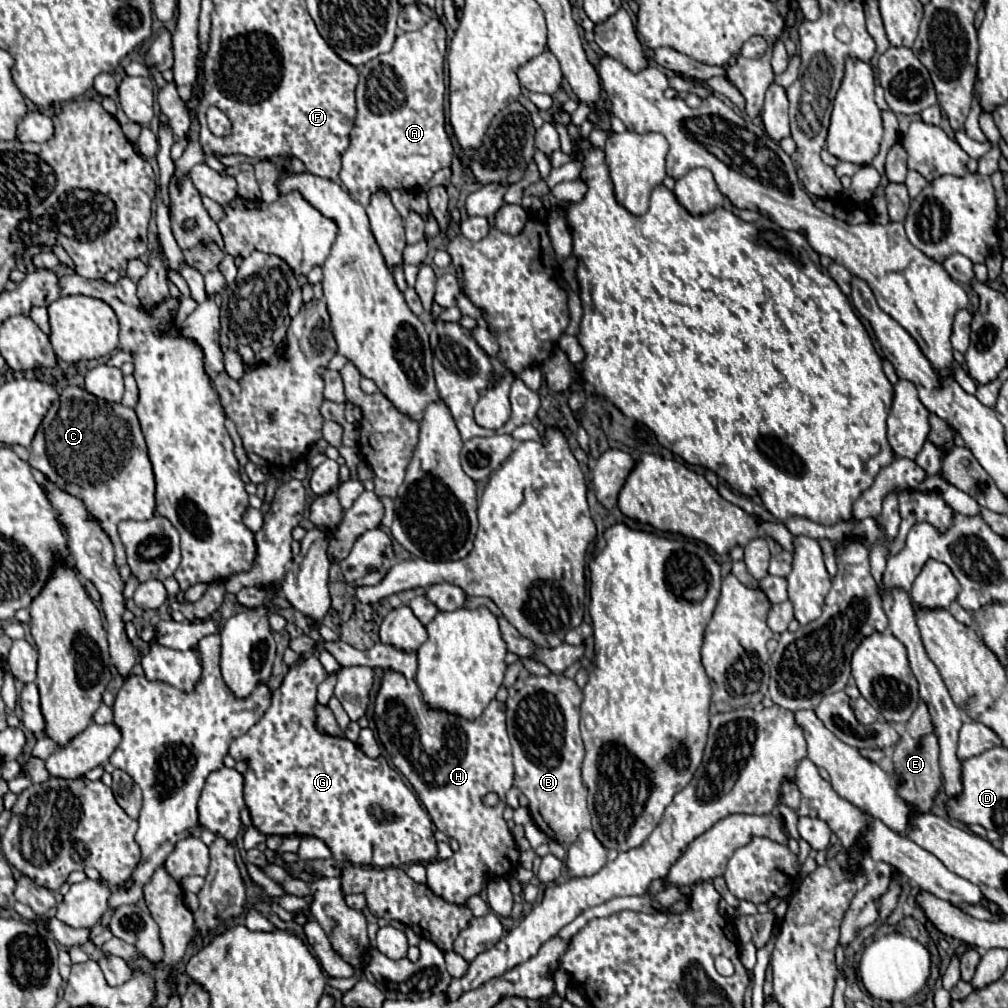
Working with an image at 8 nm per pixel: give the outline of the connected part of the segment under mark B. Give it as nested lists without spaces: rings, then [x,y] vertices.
[[[563,674],[549,676],[519,676],[517,682],[509,688],[507,698],[507,734],[513,748],[515,760],[515,786],[527,796],[531,818],[551,840],[571,846],[581,830],[591,828],[591,814],[587,810],[587,790],[581,782],[581,762],[585,756],[583,742],[579,736],[579,706],[583,692],[575,680],[565,678]]]

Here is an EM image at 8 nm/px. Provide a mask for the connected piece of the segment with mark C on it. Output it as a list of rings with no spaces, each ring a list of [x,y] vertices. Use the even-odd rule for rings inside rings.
[[[67,386],[47,410],[29,454],[33,468],[41,470],[57,488],[79,498],[101,522],[115,546],[115,564],[121,574],[121,566],[127,562],[117,524],[121,520],[149,520],[155,514],[155,478],[135,410],[105,402],[85,388]]]

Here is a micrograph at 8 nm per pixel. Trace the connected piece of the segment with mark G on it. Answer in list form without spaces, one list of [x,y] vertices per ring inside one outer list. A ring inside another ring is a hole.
[[[307,656],[307,658],[301,658],[297,660],[287,676],[283,678],[281,686],[277,690],[273,690],[271,694],[271,706],[267,708],[267,712],[263,714],[263,718],[251,726],[251,730],[239,738],[233,740],[231,748],[229,748],[229,754],[233,758],[247,758],[249,762],[249,770],[245,774],[245,804],[251,812],[251,820],[253,820],[253,826],[263,832],[265,836],[271,836],[271,834],[277,834],[277,836],[315,836],[319,838],[321,842],[325,842],[333,854],[333,858],[337,862],[341,862],[341,856],[345,860],[349,860],[351,864],[357,864],[357,866],[379,866],[379,868],[385,868],[385,866],[403,866],[403,864],[413,864],[413,862],[431,862],[437,858],[437,844],[435,844],[435,838],[433,838],[433,822],[429,818],[429,814],[421,808],[421,802],[419,798],[415,796],[413,790],[409,790],[403,782],[403,778],[399,776],[397,770],[393,770],[387,760],[383,756],[377,756],[377,758],[367,758],[363,754],[363,750],[353,744],[351,740],[347,738],[335,738],[335,736],[329,736],[325,732],[319,732],[315,730],[317,726],[317,712],[315,712],[315,706],[317,706],[317,686],[327,678],[327,672],[323,668],[323,664],[319,662],[317,656]]]

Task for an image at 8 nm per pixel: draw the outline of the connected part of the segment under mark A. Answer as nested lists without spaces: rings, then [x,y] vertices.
[[[431,18],[421,30],[401,32],[387,54],[379,54],[359,68],[357,86],[357,120],[351,132],[351,144],[343,154],[343,166],[339,178],[353,200],[367,206],[369,196],[379,190],[411,190],[427,184],[427,180],[439,170],[451,166],[453,146],[445,132],[445,74],[443,62],[447,52],[445,28],[437,18]]]

